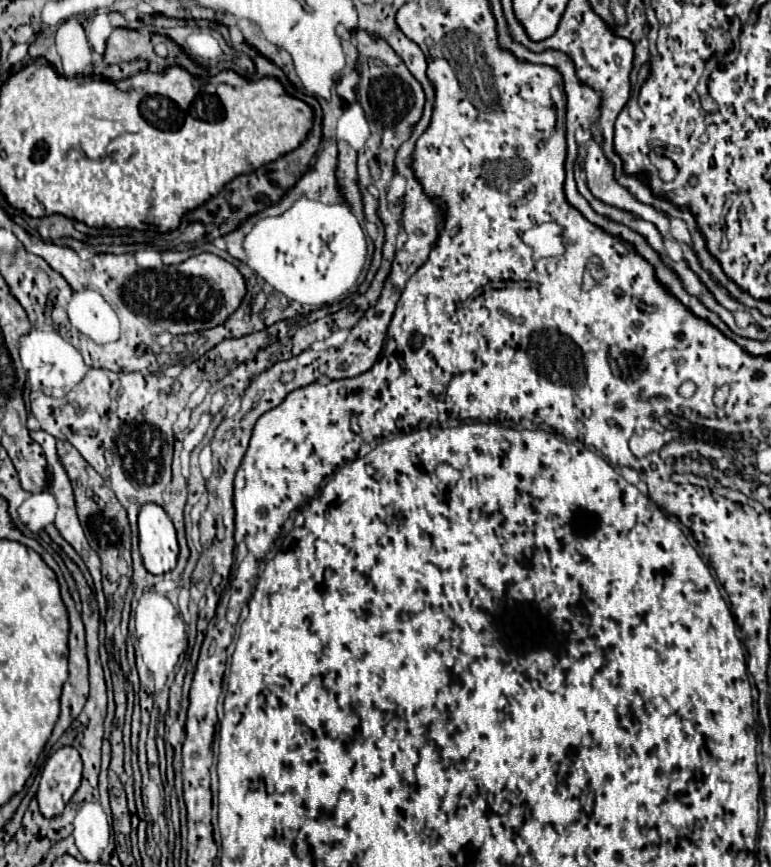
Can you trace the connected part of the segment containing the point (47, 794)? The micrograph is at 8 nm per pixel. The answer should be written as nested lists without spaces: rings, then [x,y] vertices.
[[[61,747],[49,757],[37,789],[39,811],[43,817],[49,819],[63,813],[65,803],[81,783],[81,769],[83,763],[75,747]]]

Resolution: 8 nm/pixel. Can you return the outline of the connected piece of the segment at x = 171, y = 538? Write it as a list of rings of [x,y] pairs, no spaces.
[[[147,503],[139,511],[139,551],[149,573],[167,573],[175,567],[179,555],[175,527],[157,503]]]

